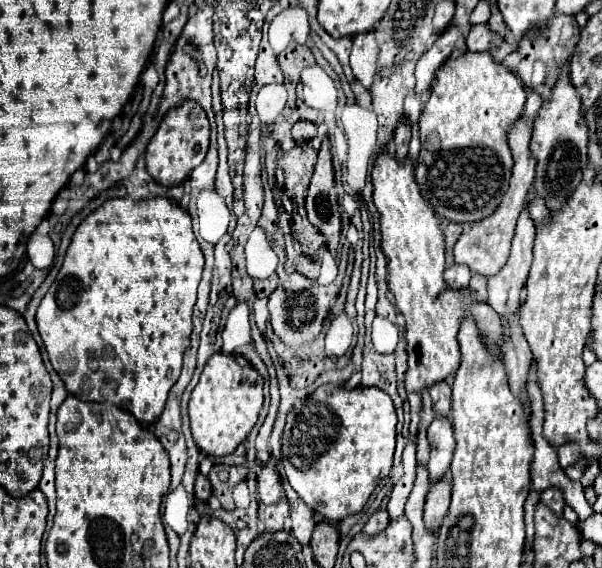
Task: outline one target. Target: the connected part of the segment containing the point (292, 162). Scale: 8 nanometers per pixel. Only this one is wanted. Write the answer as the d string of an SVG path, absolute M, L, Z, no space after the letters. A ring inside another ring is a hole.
M295 145L287 155L281 157L279 167L285 173L285 189L289 191L297 215L305 215L305 191L309 187L317 151L311 145Z

